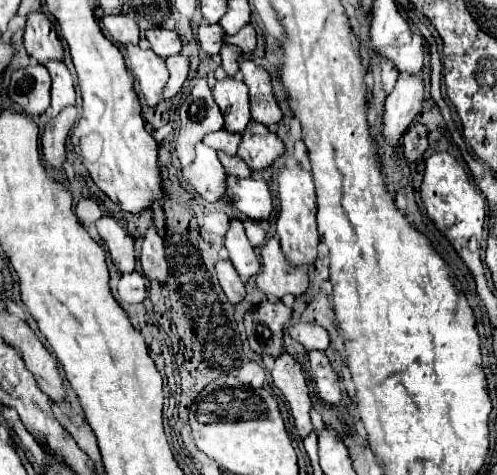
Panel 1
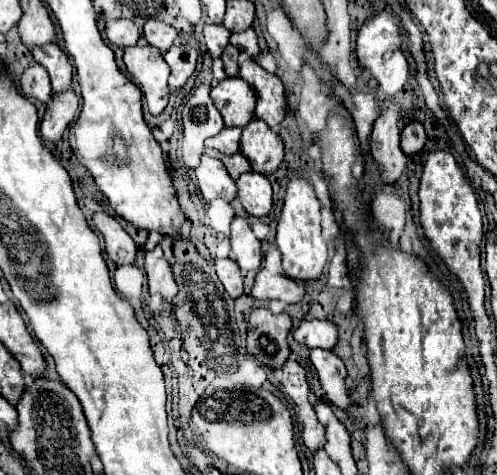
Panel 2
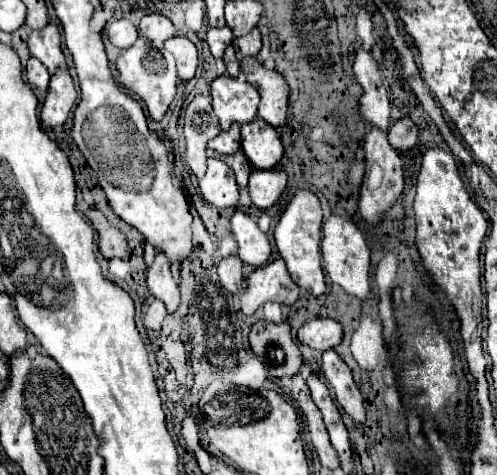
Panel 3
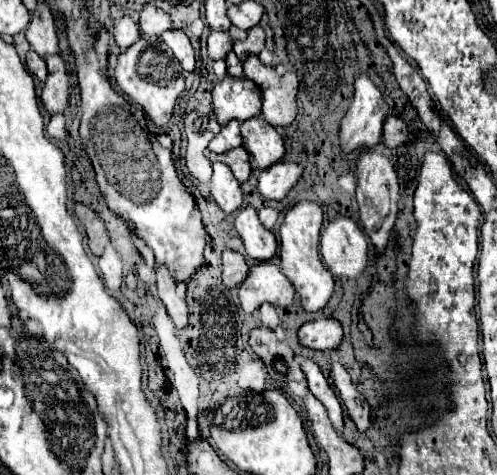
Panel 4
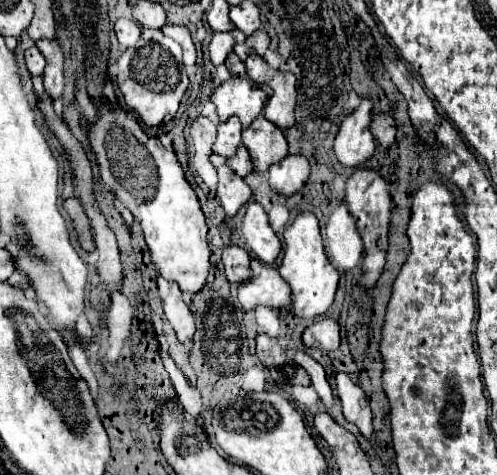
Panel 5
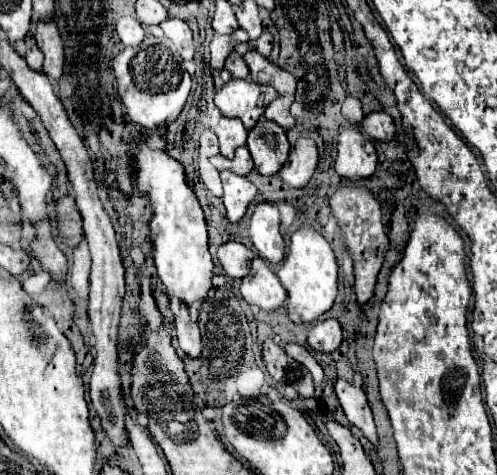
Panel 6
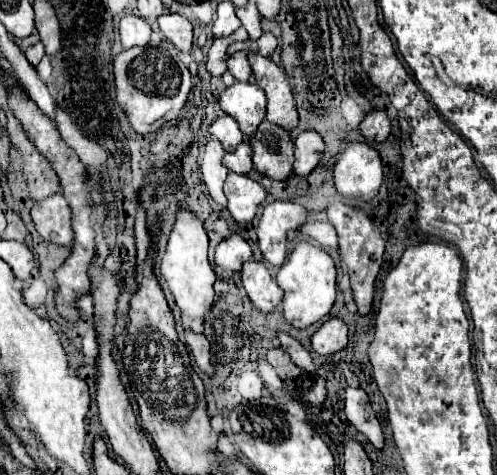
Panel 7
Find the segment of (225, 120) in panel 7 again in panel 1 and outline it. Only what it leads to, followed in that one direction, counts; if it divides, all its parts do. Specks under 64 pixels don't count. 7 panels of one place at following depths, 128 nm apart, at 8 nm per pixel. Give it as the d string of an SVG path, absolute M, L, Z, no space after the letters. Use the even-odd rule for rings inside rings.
M218 130L218 132L212 132L212 134L204 136L202 142L206 146L214 148L214 150L222 150L222 152L234 156L236 150L238 150L238 144L240 144L240 134L232 134L232 132L226 132L226 130Z

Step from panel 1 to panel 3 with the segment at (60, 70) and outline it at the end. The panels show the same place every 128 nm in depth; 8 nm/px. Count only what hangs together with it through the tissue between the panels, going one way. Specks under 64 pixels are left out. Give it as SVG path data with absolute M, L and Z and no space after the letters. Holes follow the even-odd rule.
M46 24L42 30L30 32L28 36L28 48L30 54L48 68L50 74L56 72L56 68L64 66L64 54L60 48L60 32L56 24Z

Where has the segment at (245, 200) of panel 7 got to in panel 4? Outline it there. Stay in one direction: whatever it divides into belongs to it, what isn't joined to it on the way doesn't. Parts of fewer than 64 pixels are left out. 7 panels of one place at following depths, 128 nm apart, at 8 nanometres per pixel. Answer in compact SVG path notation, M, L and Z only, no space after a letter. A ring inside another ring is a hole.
M222 162L214 164L214 174L212 174L212 180L210 180L210 192L212 192L214 200L218 202L218 206L226 214L230 214L230 212L234 212L242 206L244 194L242 194L240 182L234 178L232 170Z

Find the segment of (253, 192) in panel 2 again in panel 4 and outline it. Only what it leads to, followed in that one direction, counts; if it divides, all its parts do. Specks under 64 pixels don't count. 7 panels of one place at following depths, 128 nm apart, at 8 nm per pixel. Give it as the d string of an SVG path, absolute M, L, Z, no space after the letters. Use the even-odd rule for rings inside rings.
M276 162L260 172L258 192L266 200L282 200L302 176L302 166L296 162Z

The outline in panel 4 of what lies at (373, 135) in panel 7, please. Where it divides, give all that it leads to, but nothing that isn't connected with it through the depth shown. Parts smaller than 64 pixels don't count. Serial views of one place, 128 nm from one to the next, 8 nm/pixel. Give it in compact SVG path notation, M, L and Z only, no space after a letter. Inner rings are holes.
M388 116L384 120L384 132L382 132L382 144L386 148L396 148L408 140L408 126L398 116Z

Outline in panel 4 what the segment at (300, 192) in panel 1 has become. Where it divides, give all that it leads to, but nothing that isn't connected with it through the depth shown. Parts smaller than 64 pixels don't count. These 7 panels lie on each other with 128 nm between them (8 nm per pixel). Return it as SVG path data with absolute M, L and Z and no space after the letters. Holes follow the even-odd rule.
M302 200L294 208L290 208L286 218L284 218L284 224L280 228L282 272L296 288L296 294L300 296L300 304L306 312L322 310L334 292L334 278L324 268L324 264L318 256L320 228L322 228L322 210L316 202L310 202L310 200Z

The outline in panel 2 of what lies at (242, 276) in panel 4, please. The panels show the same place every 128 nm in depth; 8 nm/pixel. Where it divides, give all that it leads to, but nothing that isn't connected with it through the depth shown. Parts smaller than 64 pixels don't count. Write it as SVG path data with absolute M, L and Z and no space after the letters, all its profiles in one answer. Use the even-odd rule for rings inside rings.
M218 258L216 260L216 274L232 298L242 296L242 274L240 274L240 268L234 260Z

